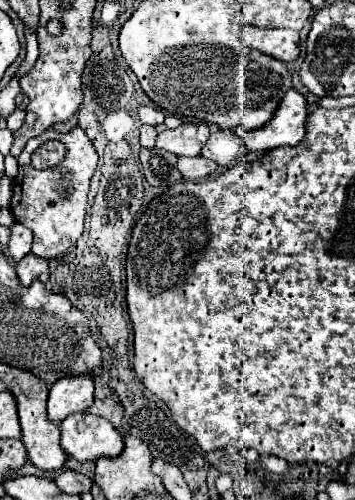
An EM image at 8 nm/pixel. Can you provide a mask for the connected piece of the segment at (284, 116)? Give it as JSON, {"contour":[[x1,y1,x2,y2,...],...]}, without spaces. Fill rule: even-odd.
{"contour":[[290,88,284,94,274,118,266,126,252,132,244,132,242,128,238,128,236,132,250,152,266,152,278,146,300,144,300,140,304,140,306,136,306,118,308,118,306,96]]}

